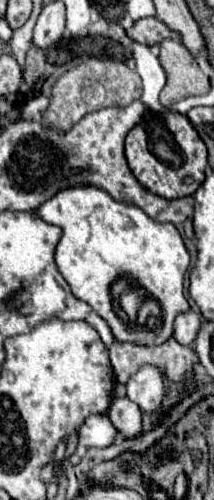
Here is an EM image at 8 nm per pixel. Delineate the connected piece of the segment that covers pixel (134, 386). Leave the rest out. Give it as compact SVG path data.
M145 365L127 381L127 397L139 405L141 413L155 413L161 409L165 397L163 375L157 367Z

